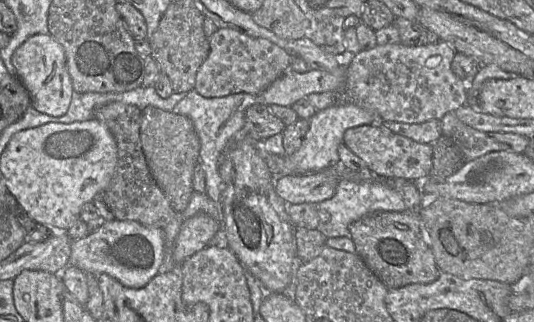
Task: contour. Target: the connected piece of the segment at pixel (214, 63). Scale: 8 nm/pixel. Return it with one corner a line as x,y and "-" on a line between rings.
230,28
218,29
209,38
209,47
209,55
197,72
194,88
205,98
220,98
236,93
249,93
257,97
291,65
291,56
271,41
253,38

